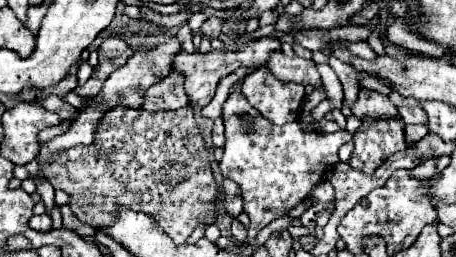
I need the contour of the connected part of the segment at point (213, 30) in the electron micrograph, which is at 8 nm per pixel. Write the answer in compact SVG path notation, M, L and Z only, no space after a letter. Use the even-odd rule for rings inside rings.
M210 16L204 24L202 24L202 32L204 32L204 36L208 36L208 38L214 38L214 36L218 36L220 32L222 32L222 26L226 24L228 20L226 18L218 18L218 16Z

